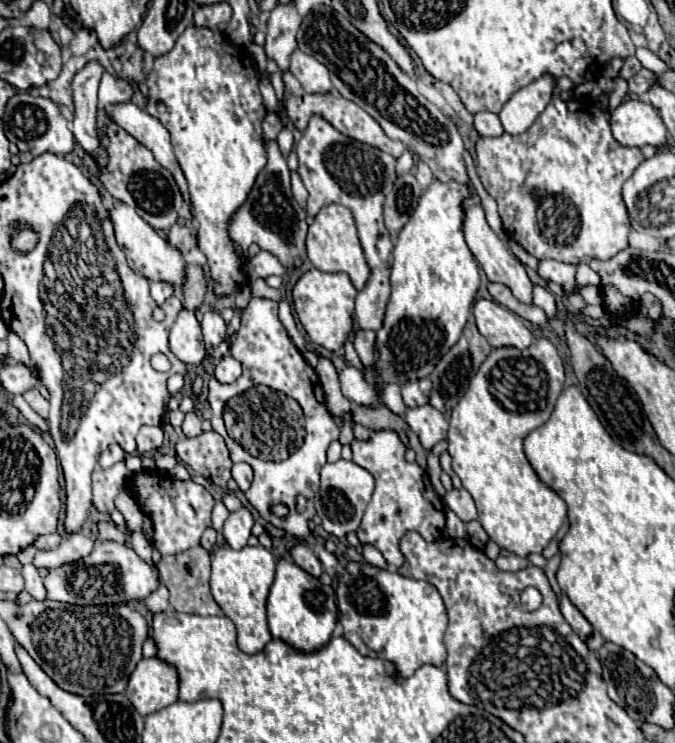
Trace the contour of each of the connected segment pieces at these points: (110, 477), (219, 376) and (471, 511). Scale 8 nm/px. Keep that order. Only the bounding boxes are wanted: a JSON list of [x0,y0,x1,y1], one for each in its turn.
[[92,462,130,514],[214,354,242,384],[444,488,478,522]]

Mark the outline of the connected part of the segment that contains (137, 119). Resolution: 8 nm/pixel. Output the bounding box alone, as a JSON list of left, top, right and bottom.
[106,102,190,204]

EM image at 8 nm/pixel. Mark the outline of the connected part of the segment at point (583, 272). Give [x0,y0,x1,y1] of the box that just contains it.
[577,263,600,288]

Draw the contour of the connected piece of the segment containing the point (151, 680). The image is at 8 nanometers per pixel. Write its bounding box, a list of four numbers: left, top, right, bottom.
[126,656,180,716]

